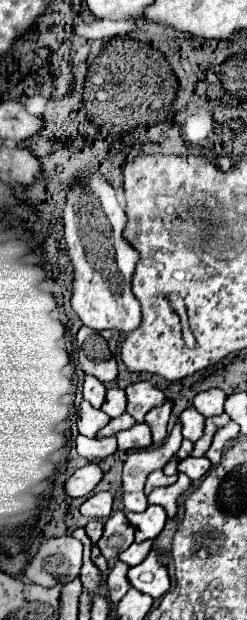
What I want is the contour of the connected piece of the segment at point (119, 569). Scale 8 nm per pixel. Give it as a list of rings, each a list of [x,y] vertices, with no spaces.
[[[116,560],[110,574],[108,574],[108,580],[106,580],[106,584],[110,586],[110,600],[114,604],[118,604],[118,600],[122,600],[122,596],[132,588],[126,574],[128,574],[128,564]]]

